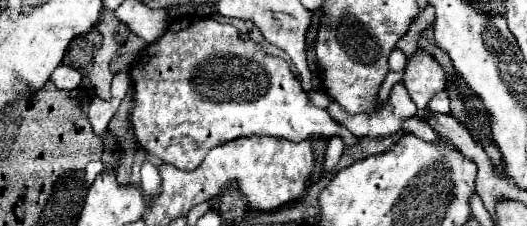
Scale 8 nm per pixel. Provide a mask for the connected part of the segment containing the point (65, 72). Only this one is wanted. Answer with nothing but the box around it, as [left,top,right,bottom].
[51,65,81,89]

